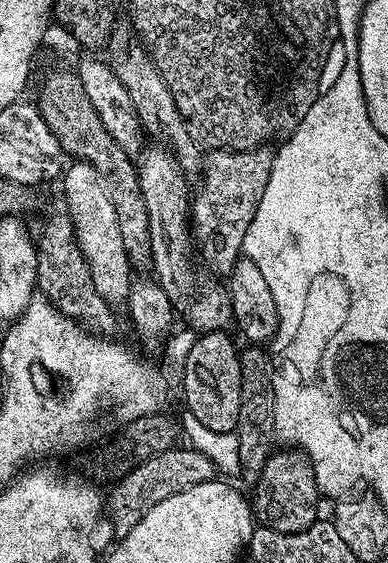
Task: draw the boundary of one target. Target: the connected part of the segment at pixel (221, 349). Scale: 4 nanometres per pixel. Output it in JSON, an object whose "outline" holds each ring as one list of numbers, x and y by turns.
{"outline":[[225,331,201,334,182,370,187,414,198,417,198,421,206,425,206,429,214,429,214,433,235,432,238,421,238,393,242,389,240,351,232,344,230,336]]}

